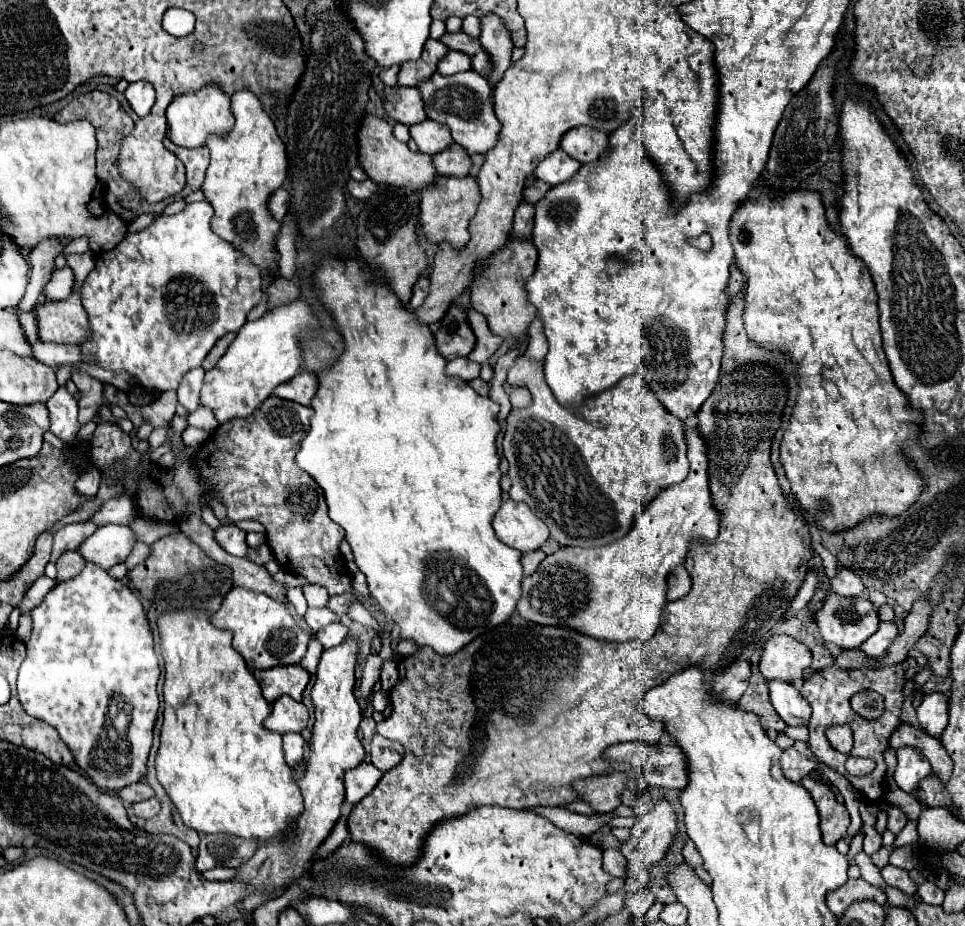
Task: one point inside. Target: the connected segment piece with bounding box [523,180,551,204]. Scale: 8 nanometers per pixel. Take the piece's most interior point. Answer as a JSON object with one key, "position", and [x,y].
{"position":[536,191]}

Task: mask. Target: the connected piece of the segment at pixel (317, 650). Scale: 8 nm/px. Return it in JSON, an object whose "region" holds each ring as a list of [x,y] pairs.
{"region":[[[313,638],[313,640],[309,642],[307,654],[305,654],[305,658],[301,660],[301,664],[313,674],[313,672],[317,670],[317,664],[319,664],[319,660],[321,660],[321,654],[323,654],[323,646]]]}

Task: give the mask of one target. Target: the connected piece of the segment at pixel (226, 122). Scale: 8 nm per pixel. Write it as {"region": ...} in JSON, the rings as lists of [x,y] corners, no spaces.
{"region":[[[205,86],[199,92],[177,96],[167,108],[167,136],[175,146],[181,148],[201,148],[211,134],[225,138],[233,128],[233,114],[229,110],[229,96],[217,86]]]}

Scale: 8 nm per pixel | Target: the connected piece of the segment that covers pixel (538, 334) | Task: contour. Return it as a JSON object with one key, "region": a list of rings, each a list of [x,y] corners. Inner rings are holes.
{"region":[[[535,318],[529,326],[529,346],[527,346],[527,356],[535,358],[535,360],[545,360],[547,354],[547,340],[541,328],[541,318]]]}

